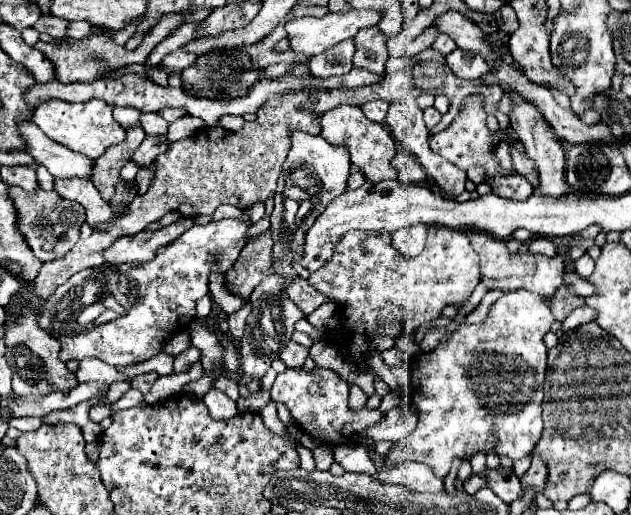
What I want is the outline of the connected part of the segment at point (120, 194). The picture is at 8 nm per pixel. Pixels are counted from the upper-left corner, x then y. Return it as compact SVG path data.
M123 180L117 182L115 186L115 194L113 200L109 200L109 206L115 212L115 218L121 218L127 212L127 206L133 202L133 198L137 196L137 184L133 182L131 186L127 186Z

